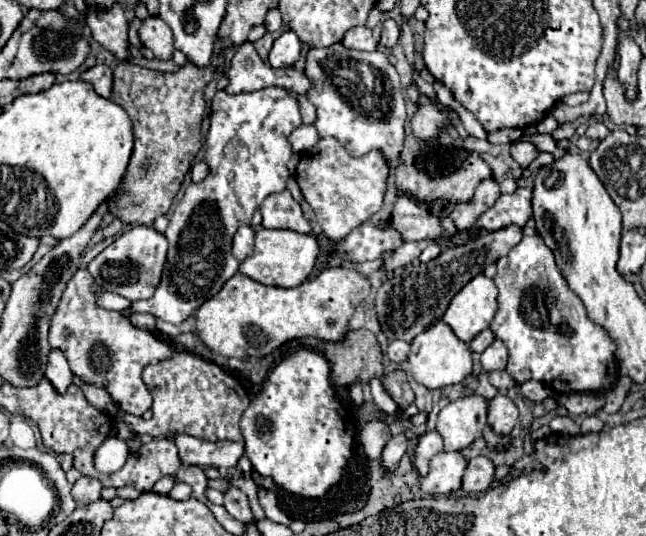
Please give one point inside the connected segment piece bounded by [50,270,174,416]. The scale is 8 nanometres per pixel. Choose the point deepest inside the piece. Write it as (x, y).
(103, 349)

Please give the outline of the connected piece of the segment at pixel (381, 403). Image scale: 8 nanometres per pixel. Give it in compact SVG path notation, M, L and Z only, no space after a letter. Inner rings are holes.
M374 378L374 380L370 382L370 388L372 388L372 400L374 400L374 404L376 404L382 412L394 416L394 414L398 412L398 406L396 406L396 402L394 402L386 392L384 392L380 380Z

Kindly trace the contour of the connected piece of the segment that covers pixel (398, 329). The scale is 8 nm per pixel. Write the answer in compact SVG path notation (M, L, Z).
M508 226L496 232L484 232L476 240L470 240L462 246L446 248L438 258L426 264L412 264L396 272L388 282L376 292L376 312L382 326L382 332L388 340L406 340L412 342L418 334L438 324L450 304L450 300L478 274L484 272L484 266L506 256L522 240L522 230Z

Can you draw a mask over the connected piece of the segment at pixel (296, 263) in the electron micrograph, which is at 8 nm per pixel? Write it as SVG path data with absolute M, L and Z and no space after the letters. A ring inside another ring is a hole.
M268 230L256 232L256 246L252 256L240 262L240 272L266 286L294 288L300 286L314 268L318 256L318 242L314 234L298 234L292 230Z

